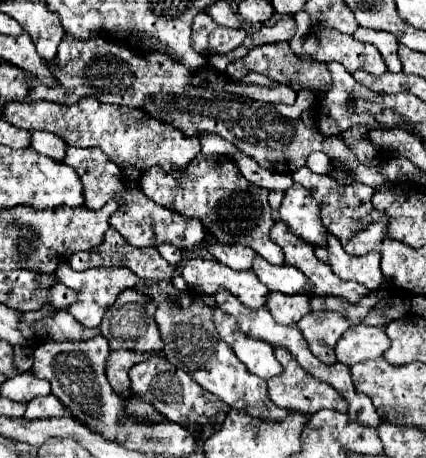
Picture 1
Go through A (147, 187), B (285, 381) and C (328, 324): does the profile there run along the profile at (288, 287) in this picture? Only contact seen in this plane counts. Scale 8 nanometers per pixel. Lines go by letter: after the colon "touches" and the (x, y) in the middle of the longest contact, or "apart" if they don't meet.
A: touches (268, 261)
B: apart
C: apart

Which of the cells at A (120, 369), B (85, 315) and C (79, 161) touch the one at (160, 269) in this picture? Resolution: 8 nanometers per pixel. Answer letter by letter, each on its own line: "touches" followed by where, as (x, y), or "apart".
A: apart
B: touches (108, 266)
C: touches (130, 243)

